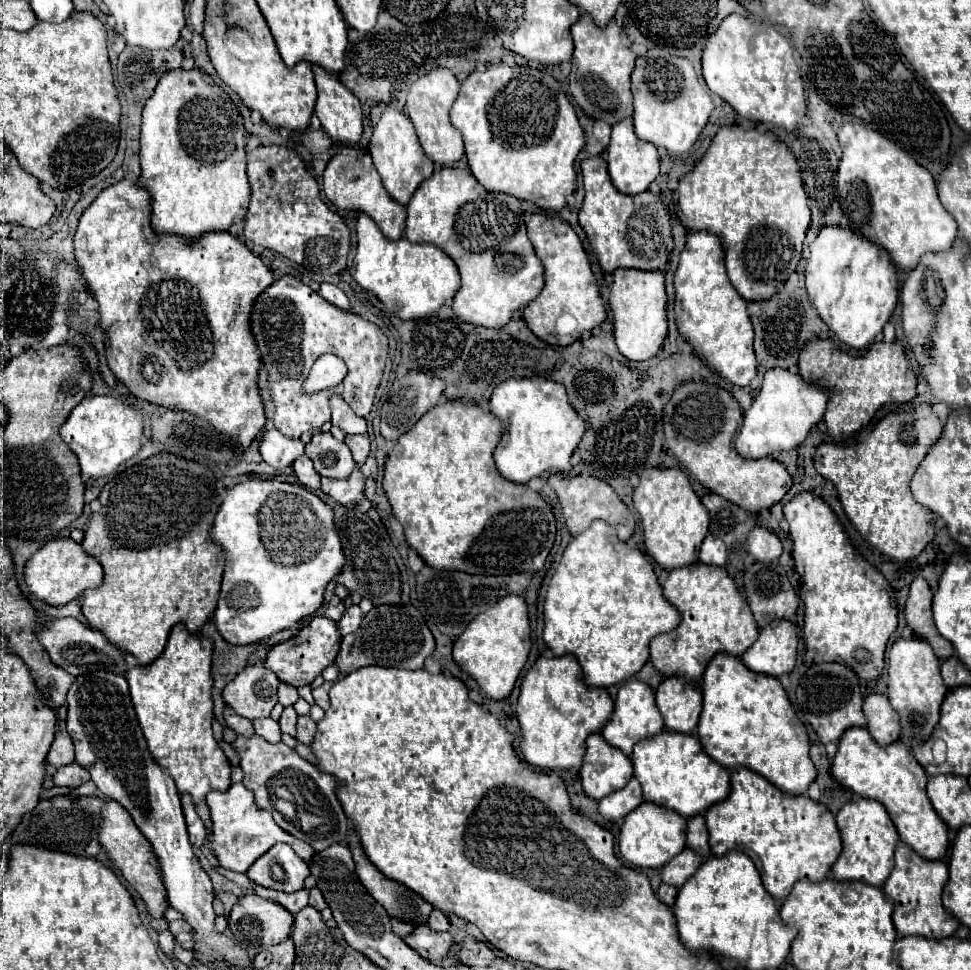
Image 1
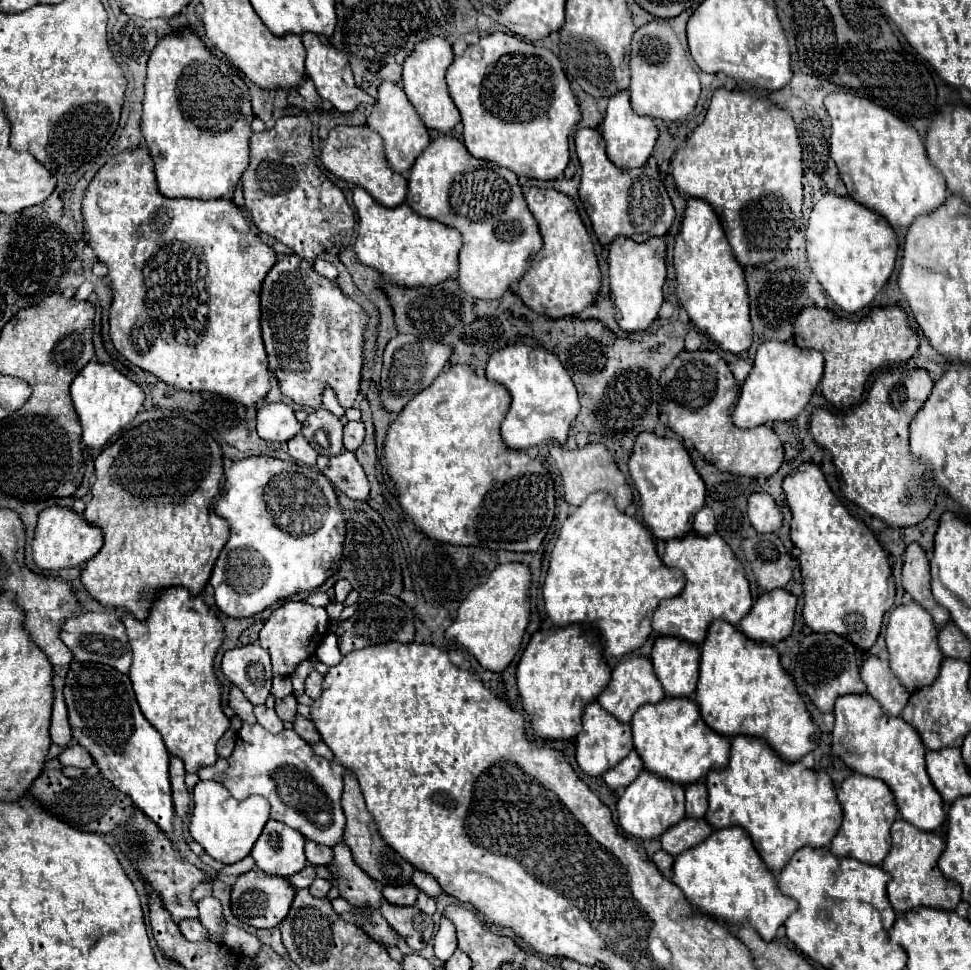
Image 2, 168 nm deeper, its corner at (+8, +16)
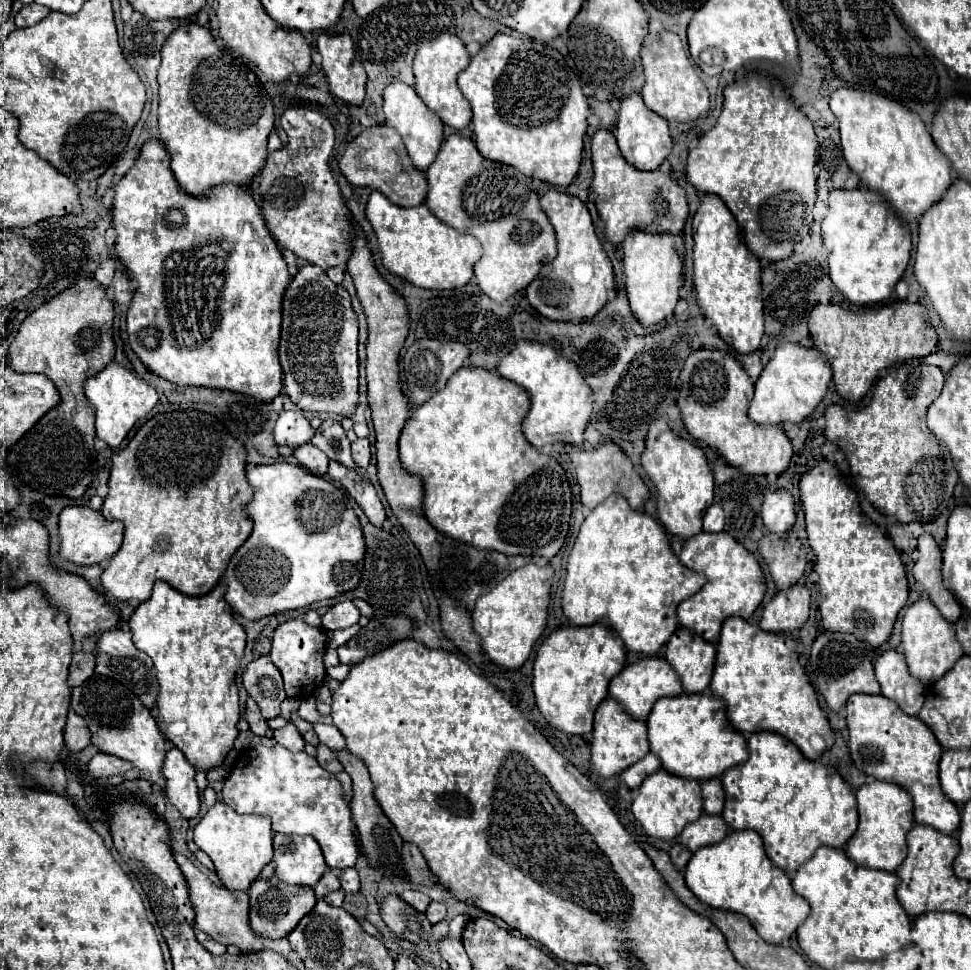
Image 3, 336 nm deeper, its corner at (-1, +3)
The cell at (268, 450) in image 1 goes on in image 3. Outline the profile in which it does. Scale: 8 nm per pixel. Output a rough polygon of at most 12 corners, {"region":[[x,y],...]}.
{"region":[[283,411],[275,423],[277,445],[299,447],[315,431],[301,411]]}

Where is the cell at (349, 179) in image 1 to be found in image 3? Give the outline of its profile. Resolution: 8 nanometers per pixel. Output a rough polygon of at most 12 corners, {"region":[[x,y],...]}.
{"region":[[375,125],[339,159],[355,187],[399,207],[427,197],[399,133]]}

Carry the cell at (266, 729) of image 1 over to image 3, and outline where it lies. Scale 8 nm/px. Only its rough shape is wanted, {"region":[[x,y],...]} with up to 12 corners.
{"region":[[287,723],[273,739],[289,751],[303,751],[303,737]]}

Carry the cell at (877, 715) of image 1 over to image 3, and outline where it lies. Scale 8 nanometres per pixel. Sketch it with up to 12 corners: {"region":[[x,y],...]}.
{"region":[[889,649],[875,663],[881,695],[911,717],[925,687],[911,677],[903,653]]}

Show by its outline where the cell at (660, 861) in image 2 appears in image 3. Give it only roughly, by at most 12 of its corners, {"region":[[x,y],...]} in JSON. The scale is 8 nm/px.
{"region":[[677,843],[671,847],[671,863],[683,873],[691,857]]}

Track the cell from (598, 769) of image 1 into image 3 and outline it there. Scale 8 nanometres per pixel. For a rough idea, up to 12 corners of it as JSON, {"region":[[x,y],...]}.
{"region":[[607,697],[595,711],[591,773],[647,755],[647,727]]}

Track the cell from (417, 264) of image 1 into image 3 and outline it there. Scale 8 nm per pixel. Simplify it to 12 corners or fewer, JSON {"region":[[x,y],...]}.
{"region":[[373,191],[383,267],[415,287],[463,287],[483,249],[425,205]]}

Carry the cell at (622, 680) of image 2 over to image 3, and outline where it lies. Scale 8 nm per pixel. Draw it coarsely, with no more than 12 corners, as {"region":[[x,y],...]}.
{"region":[[639,659],[609,695],[637,721],[661,697],[683,693],[665,659]]}

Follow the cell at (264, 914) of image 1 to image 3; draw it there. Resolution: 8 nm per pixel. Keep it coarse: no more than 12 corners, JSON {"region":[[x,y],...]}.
{"region":[[277,877],[249,887],[249,923],[283,939],[315,907],[311,887]]}

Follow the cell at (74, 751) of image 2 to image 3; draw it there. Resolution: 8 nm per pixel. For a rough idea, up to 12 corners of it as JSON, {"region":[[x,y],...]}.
{"region":[[97,753],[87,763],[91,779],[123,775],[131,763]]}

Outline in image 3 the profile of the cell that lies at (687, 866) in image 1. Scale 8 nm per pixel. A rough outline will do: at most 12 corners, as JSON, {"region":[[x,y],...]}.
{"region":[[701,815],[679,835],[691,853],[723,841],[721,815]]}

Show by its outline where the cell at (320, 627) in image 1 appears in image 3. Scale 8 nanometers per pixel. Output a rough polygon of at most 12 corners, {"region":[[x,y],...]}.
{"region":[[289,619],[269,657],[287,697],[311,697],[325,681],[327,631]]}

